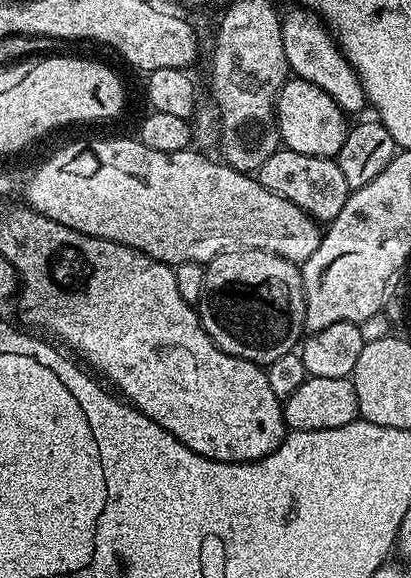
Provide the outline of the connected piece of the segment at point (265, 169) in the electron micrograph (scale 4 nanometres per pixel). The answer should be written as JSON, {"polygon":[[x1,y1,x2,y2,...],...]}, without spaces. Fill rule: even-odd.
{"polygon":[[284,147,265,158,257,173,257,179,261,186,265,186,265,190,273,190,273,194,293,202,293,206,301,206,301,210,307,212,316,222,330,222,337,218,337,214,341,214,341,206,345,206,353,191,345,182,345,174,341,174,338,159,297,154]]}

